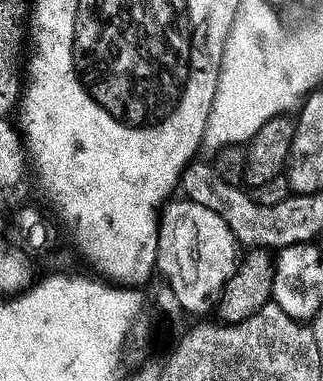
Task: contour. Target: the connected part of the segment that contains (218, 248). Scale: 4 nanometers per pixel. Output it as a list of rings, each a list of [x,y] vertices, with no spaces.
[[[187,199],[171,200],[161,212],[157,272],[166,279],[180,309],[204,315],[238,271],[240,244],[228,223],[218,213]]]

